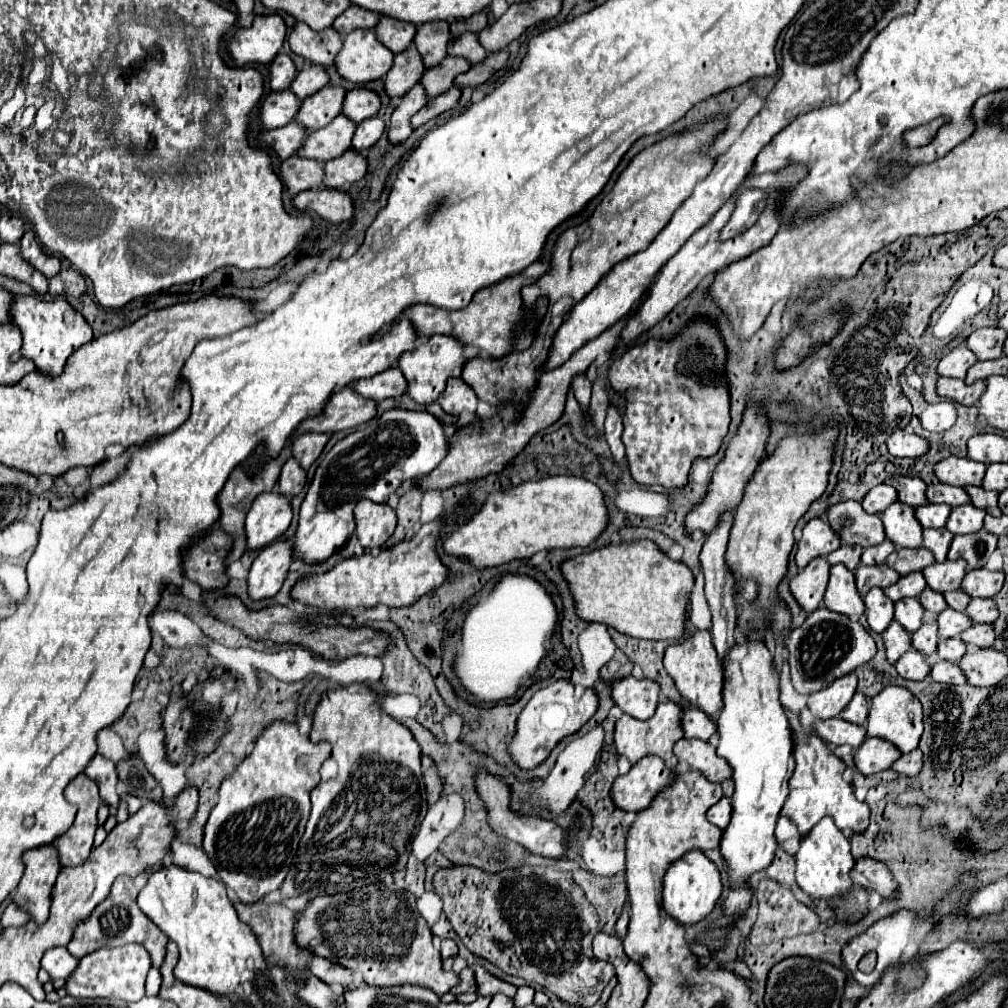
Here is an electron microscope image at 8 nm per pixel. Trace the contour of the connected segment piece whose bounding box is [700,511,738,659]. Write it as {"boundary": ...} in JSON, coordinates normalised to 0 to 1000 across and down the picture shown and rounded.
{"boundary":[[[718,507],[714,511],[714,517],[710,521],[710,525],[700,533],[696,549],[694,549],[694,557],[696,557],[696,566],[700,572],[700,594],[702,600],[706,604],[706,638],[710,642],[712,652],[716,654],[724,642],[728,640],[728,626],[730,626],[730,596],[728,596],[728,588],[730,588],[730,574],[724,568],[718,549],[720,549],[720,541],[722,541],[722,527],[726,523],[726,507]]]}

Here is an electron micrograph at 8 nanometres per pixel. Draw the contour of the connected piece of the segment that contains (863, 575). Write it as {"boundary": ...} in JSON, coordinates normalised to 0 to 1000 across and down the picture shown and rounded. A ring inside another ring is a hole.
{"boundary":[[[879,559],[875,561],[851,561],[851,564],[847,564],[847,574],[849,574],[849,584],[851,588],[857,592],[865,582],[873,582],[879,584],[883,580],[887,580],[893,570],[887,568],[887,564],[883,564]]]}

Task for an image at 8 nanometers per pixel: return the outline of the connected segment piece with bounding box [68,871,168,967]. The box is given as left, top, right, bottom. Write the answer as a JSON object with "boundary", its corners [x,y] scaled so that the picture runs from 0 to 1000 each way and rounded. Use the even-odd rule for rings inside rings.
{"boundary":[[[143,864],[137,870],[117,870],[109,882],[109,888],[101,894],[101,898],[97,898],[87,912],[79,914],[73,920],[73,928],[67,936],[67,943],[73,949],[83,949],[83,947],[87,947],[95,941],[101,941],[101,939],[117,939],[117,938],[137,936],[149,945],[151,959],[159,959],[161,949],[165,947],[167,930],[135,898],[135,890],[137,890],[139,882],[145,878],[147,870],[149,870],[149,864]]]}

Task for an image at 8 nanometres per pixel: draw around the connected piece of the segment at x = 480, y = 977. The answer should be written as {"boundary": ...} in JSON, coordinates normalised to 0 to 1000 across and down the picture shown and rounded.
{"boundary":[[[476,957],[470,959],[470,969],[472,969],[472,977],[474,977],[474,987],[492,987],[492,985],[500,985],[504,989],[512,987],[512,979],[510,977],[492,971],[490,967],[486,967]]]}

